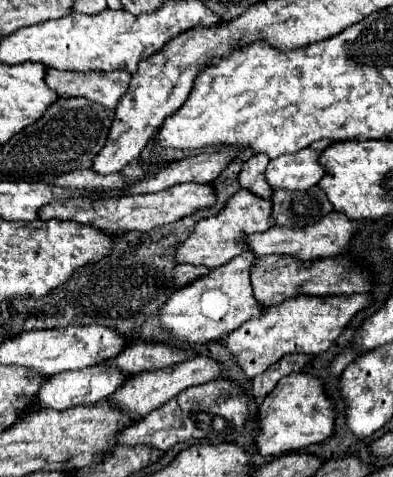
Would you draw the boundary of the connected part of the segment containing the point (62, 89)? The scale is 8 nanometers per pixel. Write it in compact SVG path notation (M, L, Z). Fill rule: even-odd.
M47 70L47 84L59 96L81 96L103 104L105 108L115 108L121 96L127 92L131 76L125 70L115 72L57 72Z

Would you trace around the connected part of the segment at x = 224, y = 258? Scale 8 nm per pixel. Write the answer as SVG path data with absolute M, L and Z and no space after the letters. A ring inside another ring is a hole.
M239 190L217 216L203 218L201 224L195 226L189 240L177 248L177 260L181 260L181 264L203 264L207 268L219 268L249 248L245 244L249 234L265 232L271 226L271 200L263 200L249 190Z

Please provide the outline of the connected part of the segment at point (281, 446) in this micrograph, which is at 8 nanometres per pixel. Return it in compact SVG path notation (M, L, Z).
M289 374L279 380L277 388L265 398L259 408L261 434L257 436L257 448L263 456L279 456L283 452L299 450L309 444L319 444L335 432L335 406L325 394L325 386L311 374Z

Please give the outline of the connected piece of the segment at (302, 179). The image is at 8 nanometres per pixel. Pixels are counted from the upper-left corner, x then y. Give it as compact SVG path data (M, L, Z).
M305 148L295 154L283 154L279 158L273 158L267 166L265 178L273 190L317 186L321 176L325 176L325 168L319 164L319 156L321 154L317 150Z

